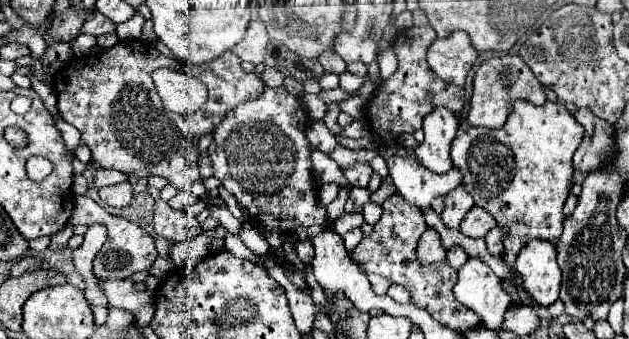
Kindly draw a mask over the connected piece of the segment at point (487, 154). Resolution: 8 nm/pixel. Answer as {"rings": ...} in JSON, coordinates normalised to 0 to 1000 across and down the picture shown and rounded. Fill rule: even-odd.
{"rings":[[[824,295],[808,342],[808,360],[798,383],[779,378],[754,378],[734,366],[728,389],[741,389],[741,466],[734,454],[722,460],[722,484],[734,507],[734,543],[741,560],[757,560],[757,596],[766,590],[766,614],[779,625],[789,655],[804,655],[811,667],[811,702],[804,702],[801,726],[801,773],[814,791],[824,743],[839,720],[846,702],[871,708],[881,720],[893,696],[893,655],[897,655],[897,596],[906,572],[909,549],[909,454],[916,448],[919,425],[928,407],[925,372],[913,354],[913,342],[900,324],[900,313],[884,301],[868,301],[865,313],[846,313],[833,295]]]}

